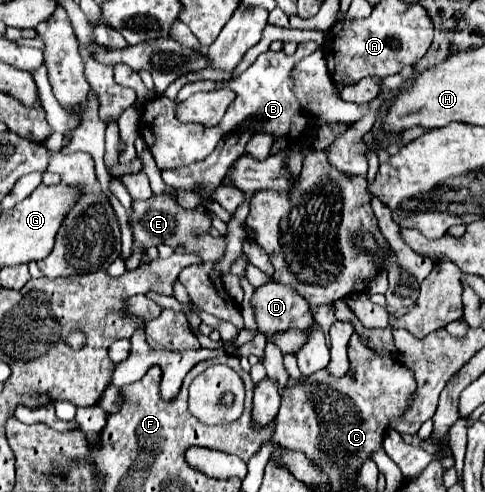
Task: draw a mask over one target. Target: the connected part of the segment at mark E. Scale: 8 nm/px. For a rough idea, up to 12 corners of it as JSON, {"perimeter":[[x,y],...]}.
{"perimeter":[[173,193],[133,201],[133,251],[127,271],[149,247],[183,247],[201,261],[225,251],[209,235],[203,205],[185,209]]}

